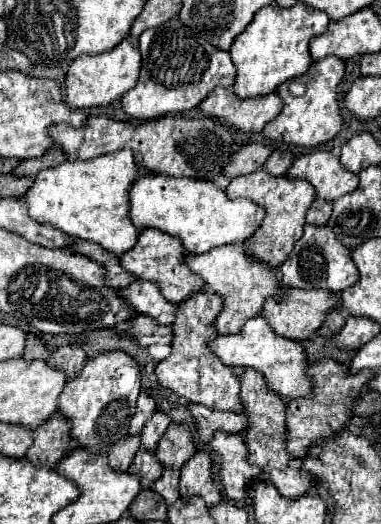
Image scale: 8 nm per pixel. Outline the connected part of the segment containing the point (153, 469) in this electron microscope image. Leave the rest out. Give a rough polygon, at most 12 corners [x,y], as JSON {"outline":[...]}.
{"outline":[[139,446],[129,474],[145,488],[163,472],[155,450]]}

